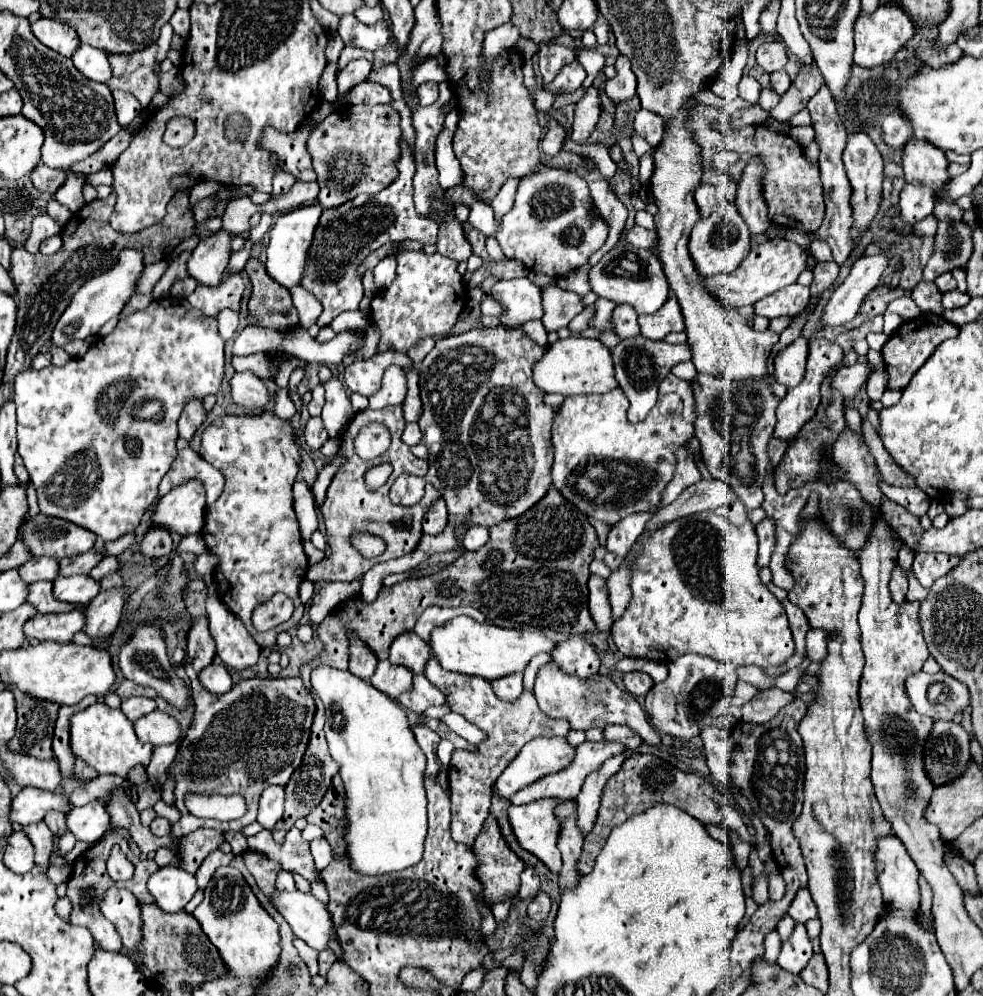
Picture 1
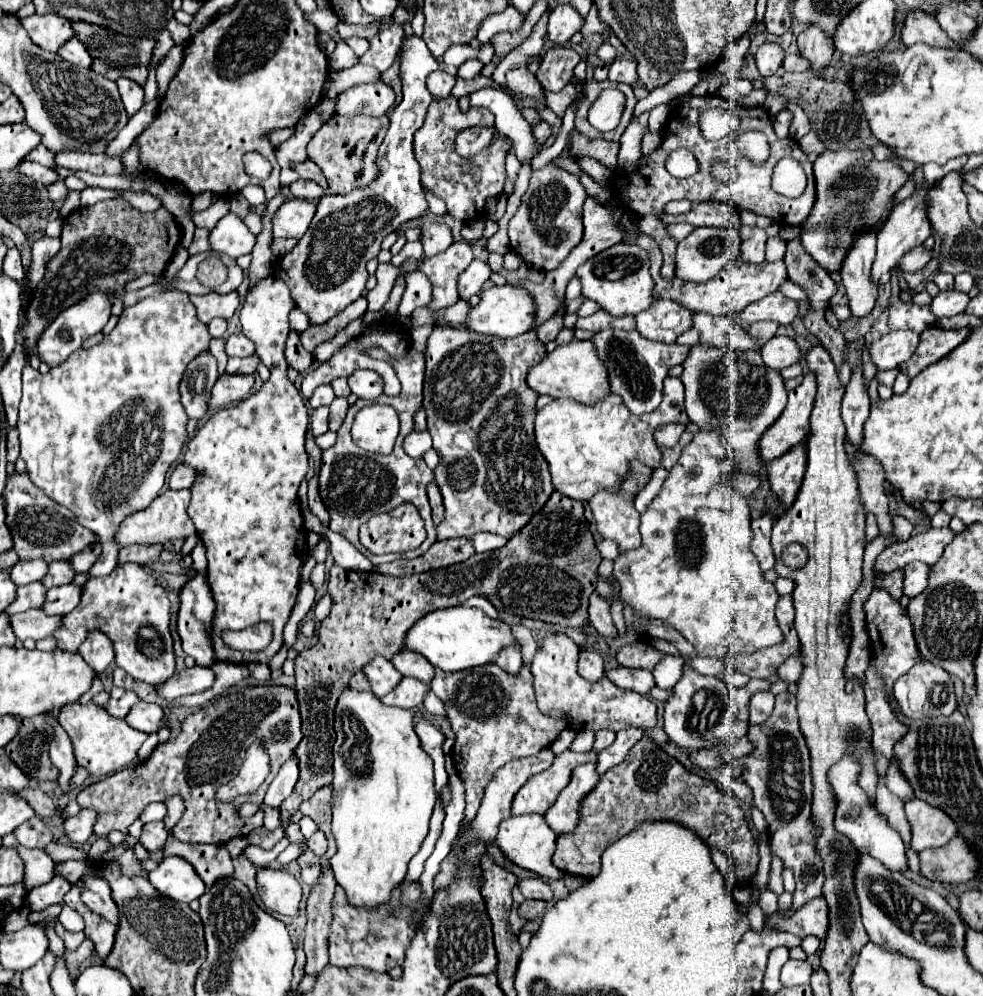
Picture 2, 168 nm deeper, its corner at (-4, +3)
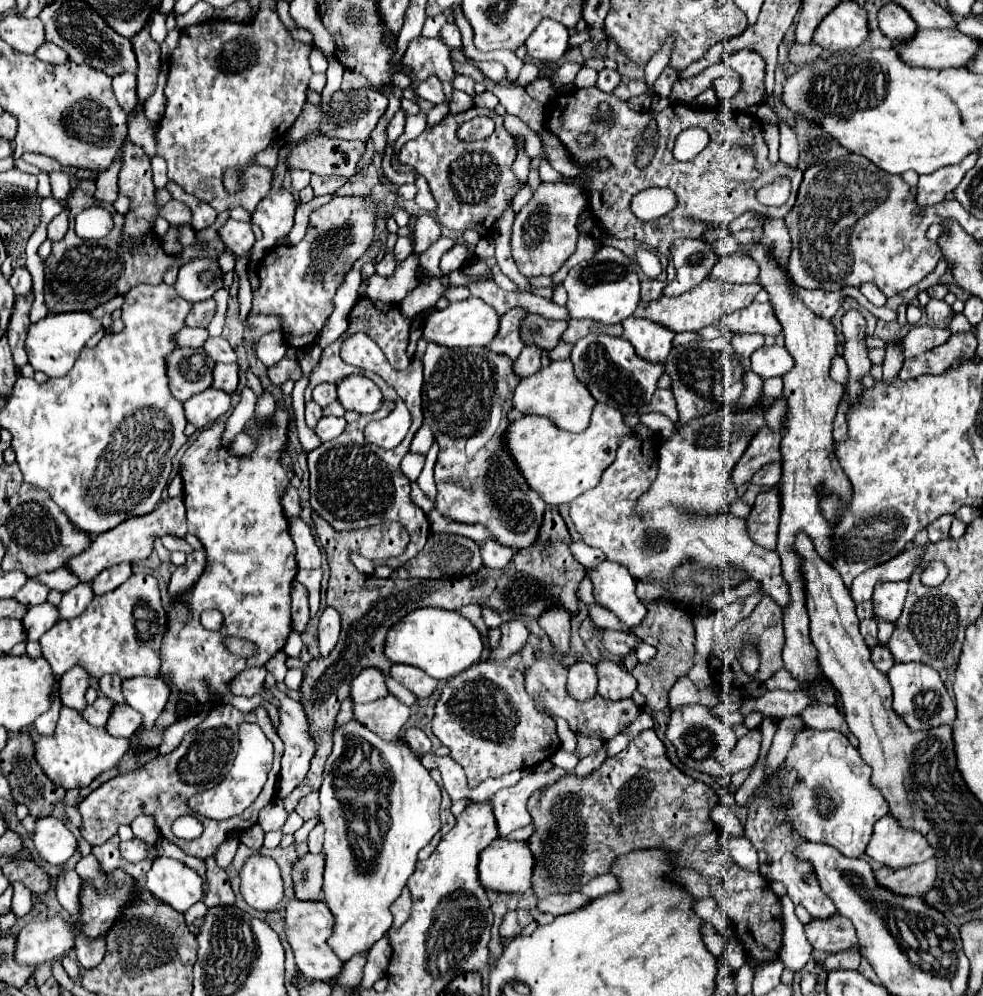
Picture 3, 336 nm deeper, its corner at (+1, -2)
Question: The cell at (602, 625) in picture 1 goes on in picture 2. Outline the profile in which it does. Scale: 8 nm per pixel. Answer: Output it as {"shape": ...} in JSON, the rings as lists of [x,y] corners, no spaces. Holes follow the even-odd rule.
{"shape":[[[594,592],[590,596],[590,624],[596,628],[596,632],[600,636],[608,636],[608,638],[616,638],[618,630],[612,622],[612,614],[610,614],[610,602],[606,598],[602,598],[598,592]]]}

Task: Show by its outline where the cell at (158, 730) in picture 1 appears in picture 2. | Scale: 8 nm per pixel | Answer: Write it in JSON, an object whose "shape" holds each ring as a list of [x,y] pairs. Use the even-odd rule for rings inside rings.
{"shape":[[[138,702],[124,720],[136,730],[152,734],[152,732],[158,732],[164,726],[164,712],[158,704]]]}

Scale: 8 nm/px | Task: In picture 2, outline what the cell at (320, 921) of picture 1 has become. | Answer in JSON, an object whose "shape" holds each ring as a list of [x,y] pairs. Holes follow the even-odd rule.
{"shape":[[[260,868],[256,880],[258,894],[266,908],[284,916],[298,916],[302,888],[290,872],[286,872],[284,868]]]}

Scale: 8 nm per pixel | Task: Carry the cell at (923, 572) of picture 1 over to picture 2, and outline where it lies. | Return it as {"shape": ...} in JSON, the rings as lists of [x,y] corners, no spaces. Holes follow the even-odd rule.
{"shape":[[[912,562],[906,566],[906,578],[904,578],[904,594],[914,598],[928,586],[928,570],[930,566],[924,566],[922,562]]]}

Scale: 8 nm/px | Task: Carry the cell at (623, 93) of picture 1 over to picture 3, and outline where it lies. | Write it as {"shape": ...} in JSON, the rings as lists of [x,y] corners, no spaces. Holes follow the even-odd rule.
{"shape":[[[605,67],[605,69],[599,71],[595,87],[601,89],[601,91],[605,91],[605,93],[611,93],[619,85],[619,81],[621,81],[621,75],[617,71],[611,71],[611,69]]]}

